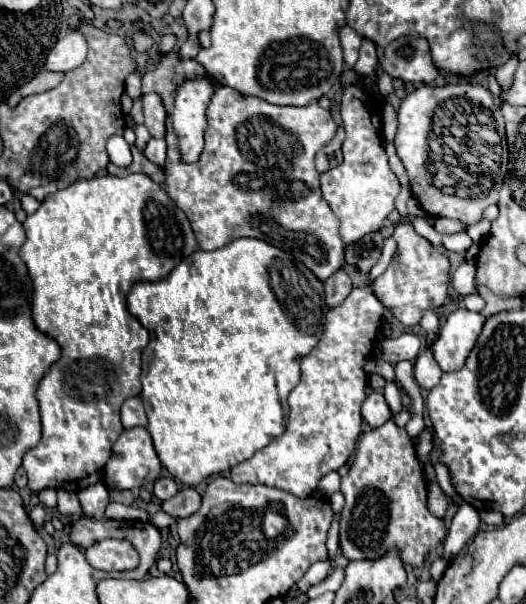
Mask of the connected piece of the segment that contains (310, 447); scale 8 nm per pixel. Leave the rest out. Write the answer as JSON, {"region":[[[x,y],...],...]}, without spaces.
{"region":[[[357,287],[349,293],[345,303],[341,307],[335,307],[333,311],[327,313],[325,317],[325,329],[323,337],[317,343],[317,347],[303,357],[301,361],[301,381],[289,395],[289,423],[287,429],[281,437],[275,437],[265,449],[257,451],[251,459],[235,465],[231,469],[231,479],[233,483],[251,483],[251,485],[267,485],[275,489],[283,489],[287,493],[293,493],[295,497],[311,497],[321,481],[323,475],[329,471],[337,471],[343,467],[349,457],[355,451],[363,417],[361,417],[361,405],[367,397],[367,375],[363,371],[363,363],[371,357],[373,353],[373,341],[379,333],[379,323],[383,315],[383,305],[379,299],[371,293],[371,287]]]}

